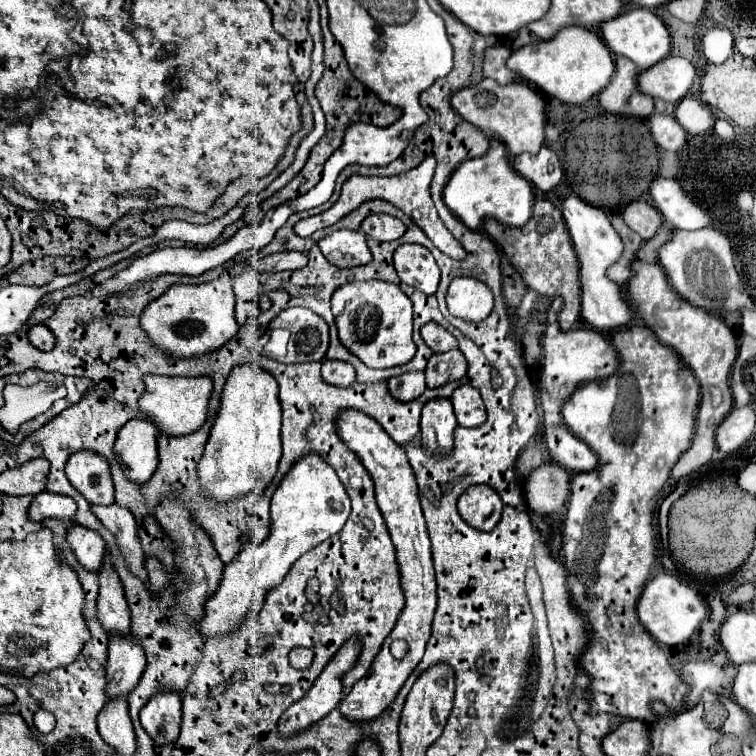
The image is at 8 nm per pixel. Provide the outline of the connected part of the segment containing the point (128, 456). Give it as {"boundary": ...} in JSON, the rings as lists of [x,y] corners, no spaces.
{"boundary":[[[132,419],[128,421],[116,439],[114,445],[114,455],[116,459],[120,457],[122,469],[126,473],[126,477],[130,481],[134,481],[136,485],[146,485],[150,481],[150,477],[154,475],[156,467],[158,467],[158,435],[156,435],[156,427],[152,427],[152,423],[144,423],[144,419]]]}

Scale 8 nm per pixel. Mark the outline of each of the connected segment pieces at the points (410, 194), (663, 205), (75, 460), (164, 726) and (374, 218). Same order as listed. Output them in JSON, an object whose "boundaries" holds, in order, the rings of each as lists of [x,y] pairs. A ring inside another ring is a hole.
{"boundaries":[[[[426,157],[418,167],[406,171],[406,173],[400,173],[400,175],[394,175],[394,177],[364,177],[364,175],[352,175],[344,185],[342,185],[342,193],[340,193],[340,199],[324,213],[316,215],[316,217],[308,217],[308,219],[302,219],[294,225],[294,231],[300,235],[300,237],[310,237],[312,233],[316,233],[318,229],[322,227],[330,227],[334,223],[338,223],[344,215],[348,215],[348,211],[354,211],[356,207],[360,207],[362,203],[366,201],[372,201],[372,199],[384,199],[392,205],[396,205],[398,209],[402,209],[410,219],[414,219],[414,223],[430,237],[430,241],[442,251],[446,253],[448,257],[452,259],[466,259],[466,251],[464,247],[454,239],[454,235],[444,227],[444,223],[440,221],[438,213],[436,213],[436,207],[432,203],[432,197],[430,197],[430,181],[432,181],[432,175],[434,175],[434,167],[436,167],[436,159],[434,157]]],[[[656,177],[650,187],[650,197],[668,227],[704,229],[714,221],[714,215],[698,205],[678,179]]],[[[92,451],[74,453],[66,463],[66,477],[90,505],[114,503],[114,485],[110,469],[100,455]]],[[[164,691],[152,697],[140,711],[140,723],[152,741],[160,747],[170,745],[180,735],[182,703],[180,695],[174,691]]],[[[370,215],[364,219],[360,227],[368,237],[376,241],[396,241],[404,235],[406,225],[392,215]]]]}

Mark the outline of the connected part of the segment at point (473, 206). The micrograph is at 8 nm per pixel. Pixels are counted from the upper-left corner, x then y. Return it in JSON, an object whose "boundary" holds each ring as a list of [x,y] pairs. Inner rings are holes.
{"boundary":[[[500,143],[492,147],[484,157],[464,161],[450,177],[448,185],[444,187],[444,203],[452,213],[460,217],[470,229],[478,229],[484,219],[496,219],[504,225],[522,227],[532,217],[534,205],[534,187],[524,179],[518,171],[512,169],[508,161],[506,147]]]}

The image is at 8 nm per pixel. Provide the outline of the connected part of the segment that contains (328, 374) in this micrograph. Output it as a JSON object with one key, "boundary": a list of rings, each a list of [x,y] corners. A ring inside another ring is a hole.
{"boundary":[[[326,359],[322,363],[322,379],[334,387],[350,387],[356,381],[356,375],[354,375],[352,365]]]}

